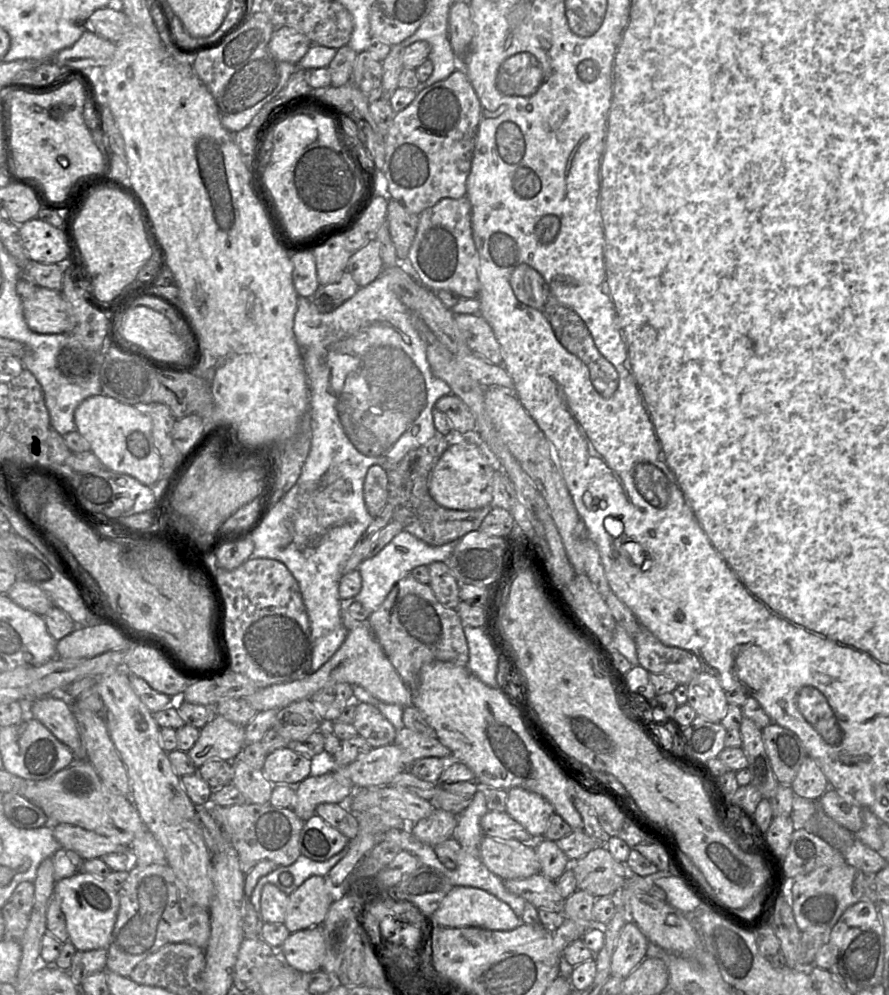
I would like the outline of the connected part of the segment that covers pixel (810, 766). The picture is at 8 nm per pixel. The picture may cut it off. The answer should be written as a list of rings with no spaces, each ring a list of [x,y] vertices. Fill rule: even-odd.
[[[810,756],[804,759],[791,784],[794,794],[811,800],[819,800],[829,787],[827,778]]]

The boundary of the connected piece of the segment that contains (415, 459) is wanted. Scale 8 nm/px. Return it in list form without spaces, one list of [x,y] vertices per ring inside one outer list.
[[[455,433],[443,436],[436,434],[420,447],[409,451],[394,469],[388,472],[388,501],[393,505],[392,521],[398,521],[403,529],[413,534],[418,539],[433,546],[441,546],[452,541],[458,541],[465,534],[476,531],[488,513],[493,509],[490,504],[474,510],[453,510],[439,505],[429,493],[429,476],[433,467],[438,462],[445,450],[454,442],[466,441],[461,434]]]

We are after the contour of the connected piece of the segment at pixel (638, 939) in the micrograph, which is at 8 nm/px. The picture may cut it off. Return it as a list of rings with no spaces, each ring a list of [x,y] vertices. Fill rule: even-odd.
[[[632,920],[624,925],[611,960],[611,975],[626,978],[646,957],[650,941]]]

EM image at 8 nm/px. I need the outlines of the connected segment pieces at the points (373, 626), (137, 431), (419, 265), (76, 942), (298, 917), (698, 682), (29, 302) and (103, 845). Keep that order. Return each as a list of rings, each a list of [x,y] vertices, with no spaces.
[[[412,574],[400,579],[379,609],[371,613],[368,625],[406,686],[415,693],[419,686],[420,672],[424,665],[435,662],[449,662],[466,667],[469,661],[469,650],[464,635],[464,626],[455,609],[442,605],[429,584],[422,584]]]
[[[105,395],[85,399],[74,411],[76,430],[90,444],[103,466],[113,472],[127,474],[142,484],[154,487],[161,472],[160,456],[154,446],[152,421],[132,405],[118,402]]]
[[[465,196],[445,198],[418,216],[416,235],[404,263],[409,274],[426,288],[446,290],[461,298],[478,298],[478,252],[472,233],[472,207]]]
[[[80,871],[55,883],[54,897],[57,897],[65,915],[69,940],[80,951],[107,948],[119,910],[118,891],[104,880],[90,873]]]
[[[311,876],[289,895],[284,924],[291,932],[321,925],[336,898],[327,876]]]
[[[706,671],[699,672],[687,685],[688,704],[698,716],[720,723],[727,713],[728,702],[720,682]]]
[[[38,287],[26,299],[22,299],[23,314],[29,328],[39,334],[59,334],[71,331],[71,322],[68,316],[68,305],[60,291]]]
[[[49,821],[47,825],[52,826],[54,837],[62,847],[76,852],[84,860],[128,851],[128,846],[77,825]]]

